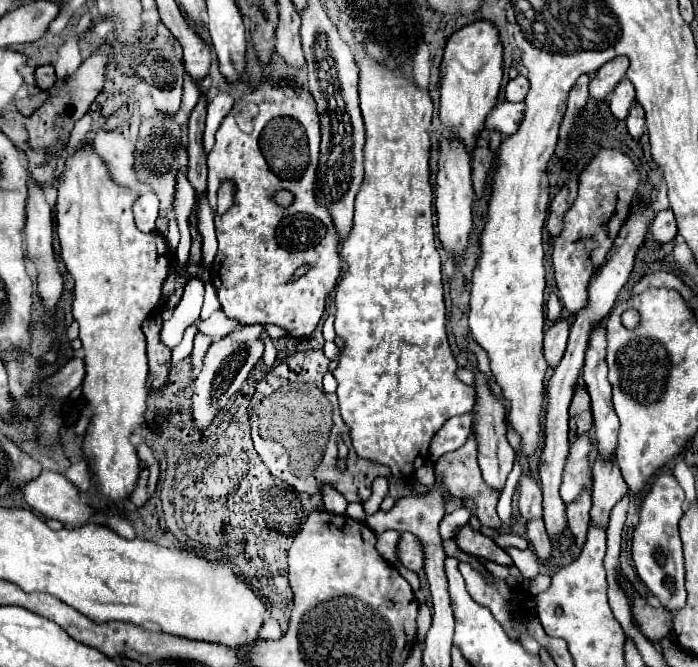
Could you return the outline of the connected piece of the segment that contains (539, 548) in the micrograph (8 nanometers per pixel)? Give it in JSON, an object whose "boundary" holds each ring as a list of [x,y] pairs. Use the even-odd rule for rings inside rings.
{"boundary":[[[534,518],[530,522],[526,522],[526,536],[528,536],[528,542],[534,546],[534,552],[538,554],[540,560],[548,560],[550,558],[550,538],[546,534],[546,528],[544,528],[544,522],[542,518]]]}

